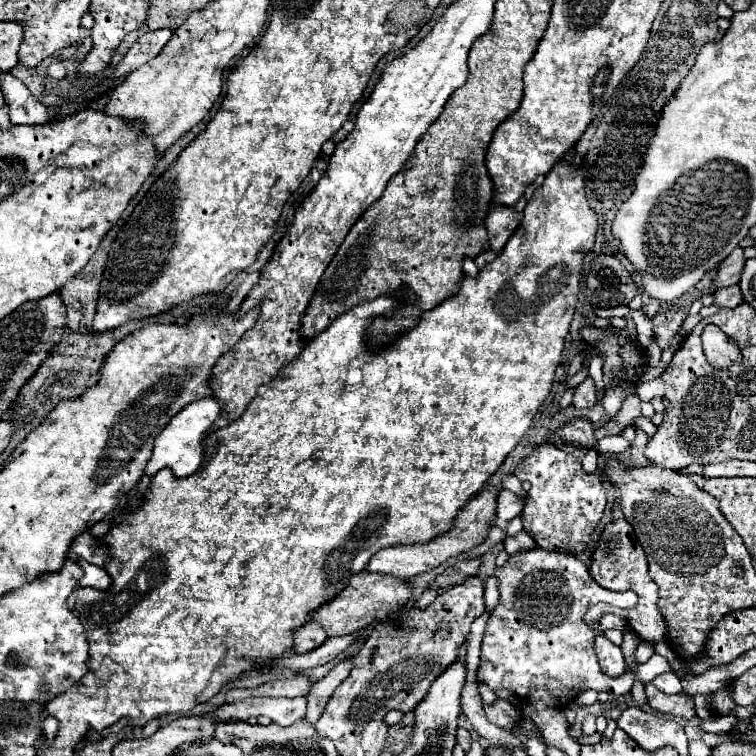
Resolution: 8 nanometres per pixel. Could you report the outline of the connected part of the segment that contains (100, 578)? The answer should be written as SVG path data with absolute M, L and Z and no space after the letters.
M81 560L81 568L85 572L85 576L81 578L81 586L89 586L95 590L109 590L111 588L111 576L105 568L99 568L99 566L89 564L85 560Z

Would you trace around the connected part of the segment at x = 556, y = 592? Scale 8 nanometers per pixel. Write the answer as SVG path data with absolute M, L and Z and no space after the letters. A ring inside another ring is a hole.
M541 548L529 550L529 552L519 552L519 554L509 556L509 562L505 566L495 568L495 576L499 578L499 584L497 584L499 586L499 604L495 606L495 610L487 622L487 630L485 630L483 644L481 644L481 664L477 670L477 680L489 684L491 690L507 688L525 702L543 702L553 708L565 708L571 700L575 700L587 688L593 688L597 692L605 690L613 696L619 696L619 694L627 694L631 690L631 686L635 684L635 680L641 680L643 684L647 684L655 676L671 670L669 662L659 654L653 654L647 662L637 664L635 672L631 668L627 668L617 678L605 674L599 668L597 654L593 650L595 632L593 632L593 628L587 626L583 616L597 602L609 602L617 608L631 608L637 604L637 594L633 594L631 590L611 592L611 590L597 586L589 574L587 566L583 562L579 562L573 554L547 552Z

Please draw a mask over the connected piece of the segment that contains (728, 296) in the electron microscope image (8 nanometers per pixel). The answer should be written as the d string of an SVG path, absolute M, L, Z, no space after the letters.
M729 286L729 288L721 288L713 294L715 298L715 306L723 306L723 308L735 308L741 304L741 294L739 294L739 286Z

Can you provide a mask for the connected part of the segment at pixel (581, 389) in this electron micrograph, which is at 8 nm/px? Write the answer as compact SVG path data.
M587 376L585 382L575 388L573 406L575 406L575 408L593 408L595 402L597 402L597 388L595 388L593 378Z

